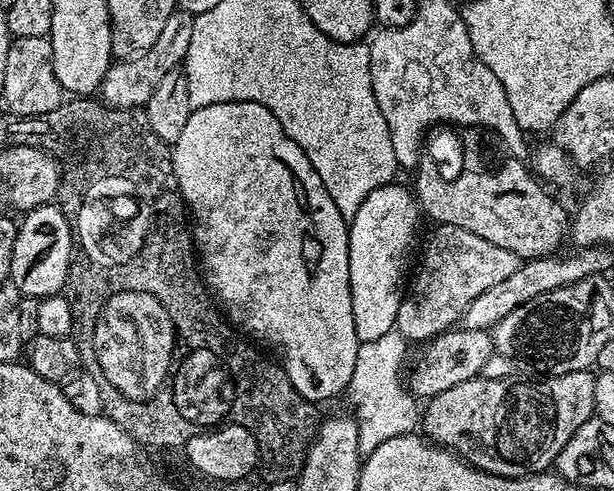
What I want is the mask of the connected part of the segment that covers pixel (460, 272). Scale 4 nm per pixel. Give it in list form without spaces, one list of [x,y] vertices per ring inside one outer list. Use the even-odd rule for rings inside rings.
[[[448,223],[436,226],[427,248],[423,251],[423,260],[419,263],[419,272],[409,283],[409,290],[404,294],[401,305],[397,309],[395,330],[402,333],[412,344],[426,344],[443,331],[450,331],[462,320],[465,309],[473,305],[473,300],[481,297],[485,289],[498,285],[519,268],[521,260],[509,249],[501,249],[501,245],[493,245],[493,241],[485,241],[485,237],[477,237],[477,233],[469,233],[469,229],[457,229],[457,225]]]

